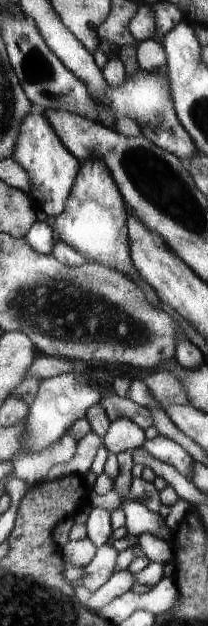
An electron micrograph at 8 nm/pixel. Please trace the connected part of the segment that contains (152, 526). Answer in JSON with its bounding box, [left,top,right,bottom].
[121,500,171,541]

